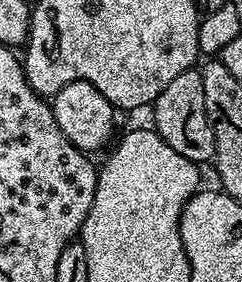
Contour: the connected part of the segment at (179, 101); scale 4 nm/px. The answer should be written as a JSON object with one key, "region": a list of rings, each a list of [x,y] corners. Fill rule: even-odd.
{"region":[[[197,67],[189,68],[184,74],[172,78],[168,86],[154,100],[152,105],[154,121],[152,127],[155,132],[176,150],[176,154],[184,154],[184,158],[193,164],[205,165],[204,162],[214,159],[214,131],[208,118],[208,110],[204,106],[204,82],[202,73]]]}

